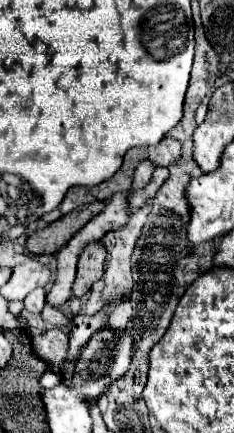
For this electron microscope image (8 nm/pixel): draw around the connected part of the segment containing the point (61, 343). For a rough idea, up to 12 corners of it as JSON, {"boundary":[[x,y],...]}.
{"boundary":[[49,329],[33,339],[35,349],[45,361],[61,367],[61,377],[73,373],[67,365],[69,335],[61,329]]}

